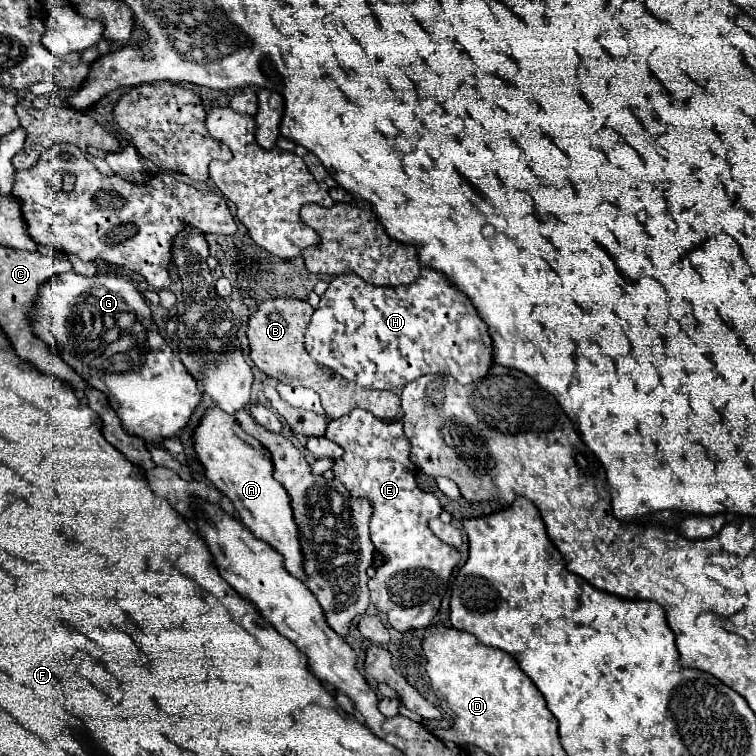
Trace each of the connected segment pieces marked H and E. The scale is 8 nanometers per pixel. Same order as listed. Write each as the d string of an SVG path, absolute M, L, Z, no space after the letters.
M423 268L419 280L403 288L375 288L373 284L363 284L359 276L337 276L311 316L305 332L305 348L317 364L329 366L349 382L373 390L403 388L423 374L449 374L461 384L471 384L483 378L493 362L487 324L479 318L469 298L433 268Z
M355 408L349 414L331 420L325 438L345 450L331 468L335 478L351 496L367 498L373 508L369 520L371 540L383 556L383 564L367 582L373 606L387 624L399 632L427 628L439 610L451 572L459 564L459 552L441 542L427 526L443 508L433 494L423 492L415 482L417 470L409 458L411 446L403 434L403 424L383 422L371 412Z

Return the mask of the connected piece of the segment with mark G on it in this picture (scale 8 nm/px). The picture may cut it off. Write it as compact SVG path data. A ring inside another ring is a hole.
M73 270L61 276L53 276L41 286L35 306L31 308L31 318L45 318L49 322L59 356L81 378L85 378L87 384L107 394L109 404L115 408L123 422L123 428L129 434L151 442L175 438L187 424L195 406L201 402L201 392L195 378L183 368L183 362L165 344L159 332L151 328L157 326L151 318L151 310L129 280L101 274L81 276Z

